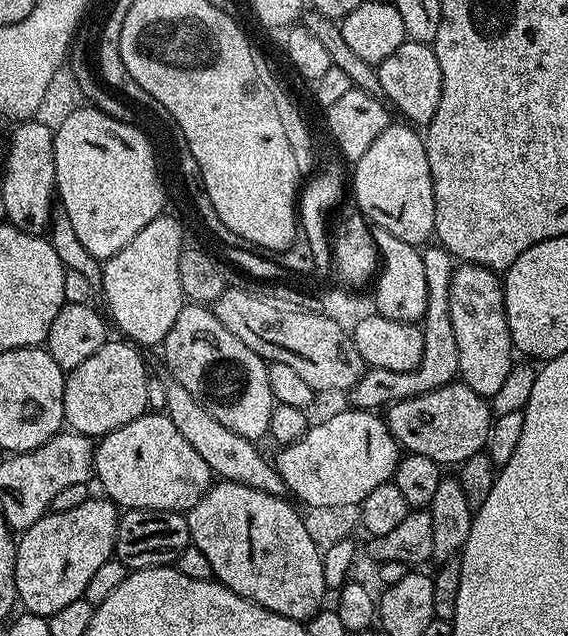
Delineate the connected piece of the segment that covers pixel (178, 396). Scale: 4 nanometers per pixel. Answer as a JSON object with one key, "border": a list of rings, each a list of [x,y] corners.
{"border":[[[169,372],[159,374],[160,381],[166,391],[166,405],[164,413],[172,421],[176,429],[184,436],[184,441],[204,457],[211,472],[219,480],[232,483],[243,483],[252,489],[260,489],[264,493],[285,496],[287,494],[286,482],[280,477],[277,466],[270,463],[258,452],[259,444],[253,439],[240,437],[240,433],[232,433],[216,420],[182,385],[180,385]]]}

